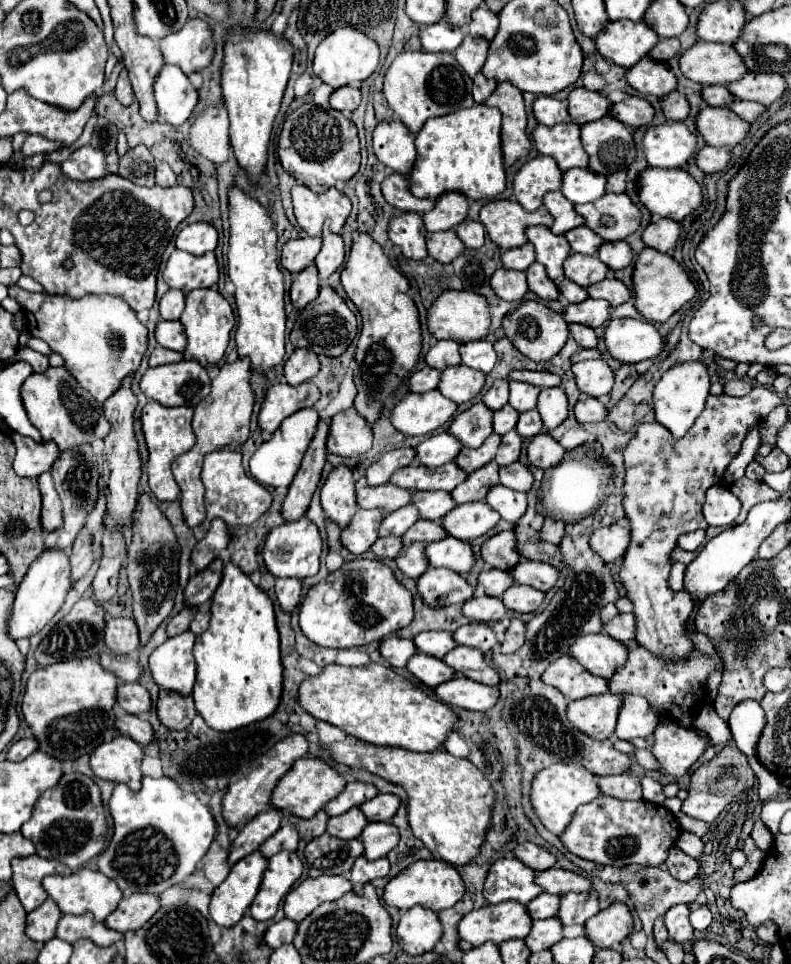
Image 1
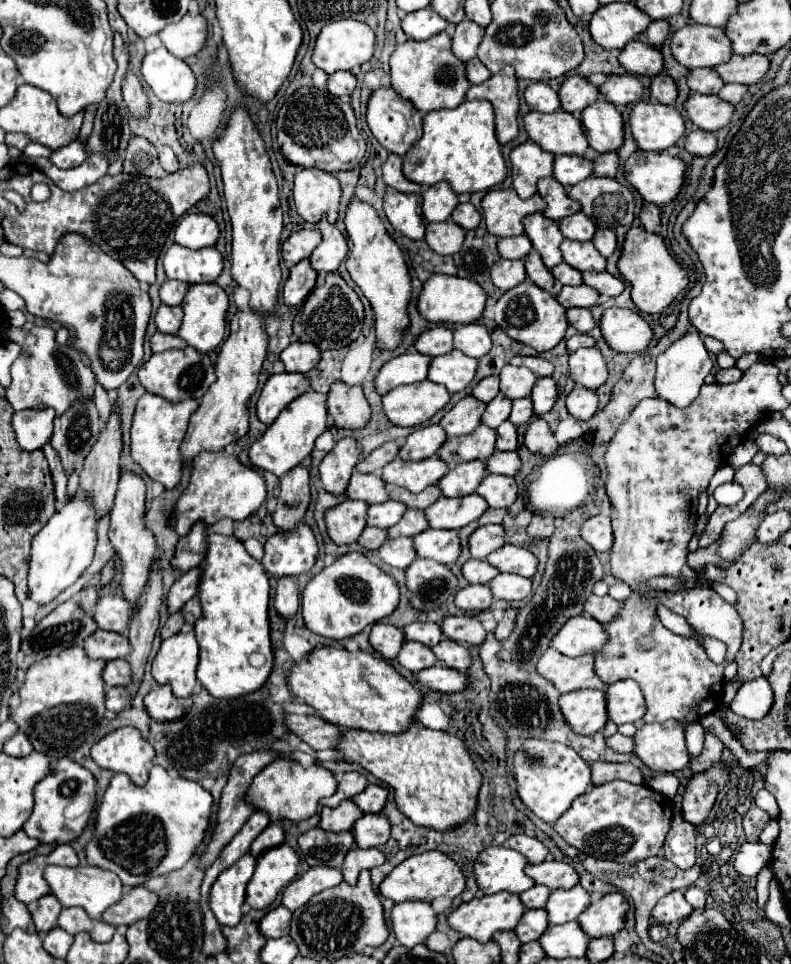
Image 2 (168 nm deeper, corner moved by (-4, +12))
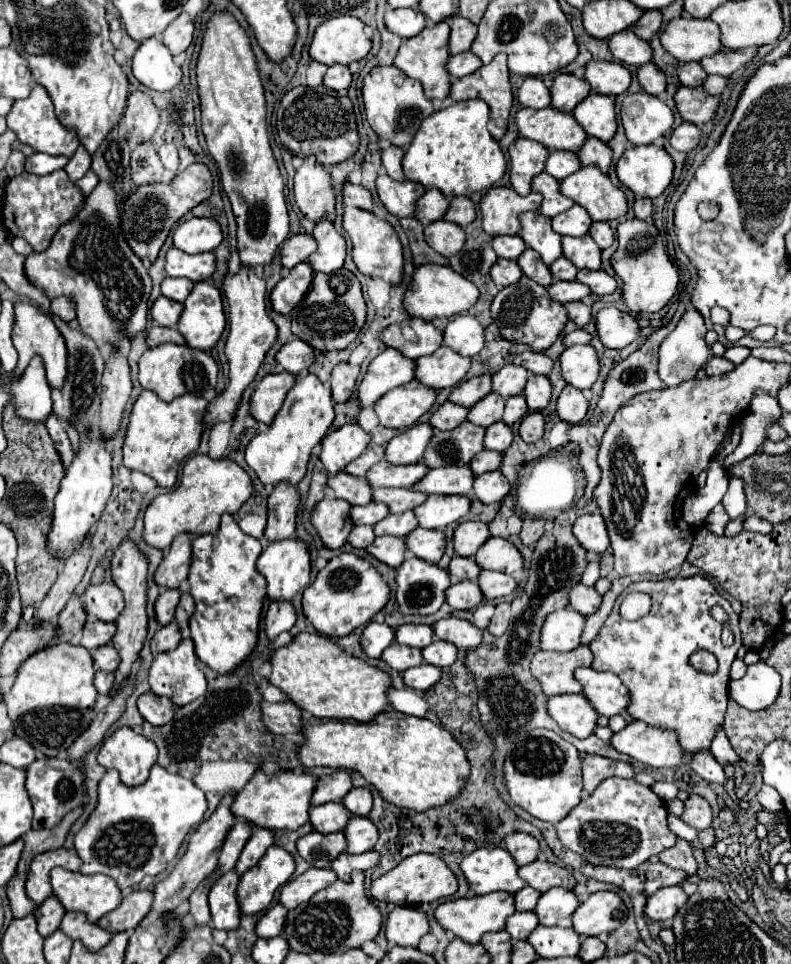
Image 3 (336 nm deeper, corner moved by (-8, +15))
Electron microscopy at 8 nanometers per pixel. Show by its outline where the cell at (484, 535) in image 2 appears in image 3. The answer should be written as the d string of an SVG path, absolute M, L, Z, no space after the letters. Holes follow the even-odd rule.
M464 521L456 527L452 543L454 553L460 557L474 557L476 549L490 537L488 525L480 525L478 521Z

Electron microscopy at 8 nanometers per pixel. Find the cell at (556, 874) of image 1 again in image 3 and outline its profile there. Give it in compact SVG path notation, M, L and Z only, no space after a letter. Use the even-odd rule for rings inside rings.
M532 861L530 865L520 867L518 875L536 891L544 893L552 887L562 887L562 889L574 889L576 879L572 877L572 873L556 863L548 863L548 861Z

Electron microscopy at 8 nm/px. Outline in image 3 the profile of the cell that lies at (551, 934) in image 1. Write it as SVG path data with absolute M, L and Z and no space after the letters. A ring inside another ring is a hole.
M528 911L528 913L514 913L506 919L506 933L512 937L512 941L516 939L526 939L528 933L532 933L532 929L538 927L536 921L536 913Z

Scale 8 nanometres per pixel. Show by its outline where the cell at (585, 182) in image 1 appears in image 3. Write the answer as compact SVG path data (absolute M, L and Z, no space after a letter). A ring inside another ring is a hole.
M552 151L546 159L546 171L558 181L576 173L578 167L580 167L580 161L574 151Z

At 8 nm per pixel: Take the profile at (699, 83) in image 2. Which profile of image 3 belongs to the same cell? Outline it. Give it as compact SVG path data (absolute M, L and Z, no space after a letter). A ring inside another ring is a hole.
M694 61L680 63L678 65L678 79L686 87L698 87L706 79L706 73L704 73L704 69L700 69L700 63L694 63Z

